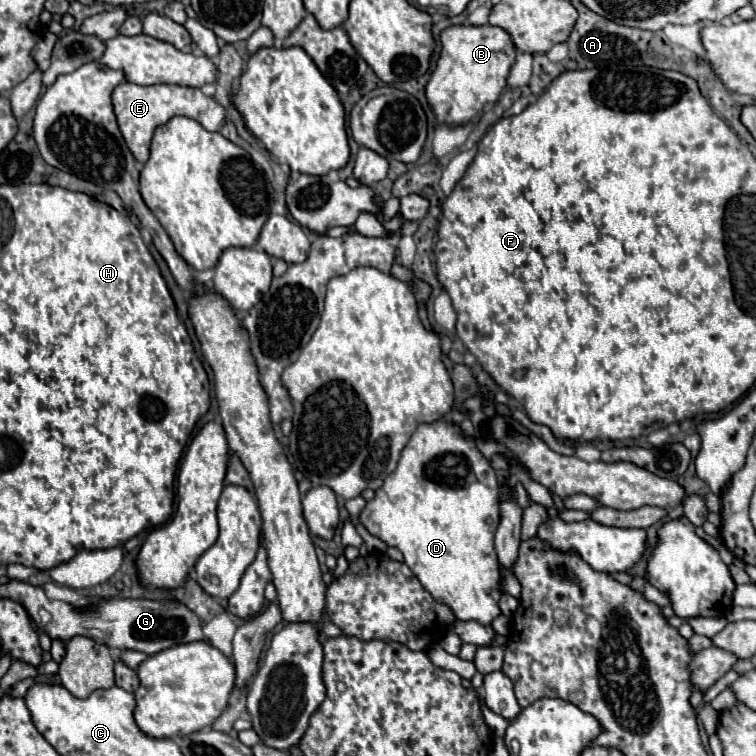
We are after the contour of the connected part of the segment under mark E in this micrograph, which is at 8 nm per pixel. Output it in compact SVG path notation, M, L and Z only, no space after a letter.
M121 82L111 94L115 118L119 130L125 138L127 148L131 150L137 162L147 162L149 158L149 144L151 136L157 126L165 124L173 116L187 116L195 118L205 130L219 130L225 118L225 110L209 96L205 96L199 88L177 86L177 84L155 84L155 86L139 86L131 82Z

